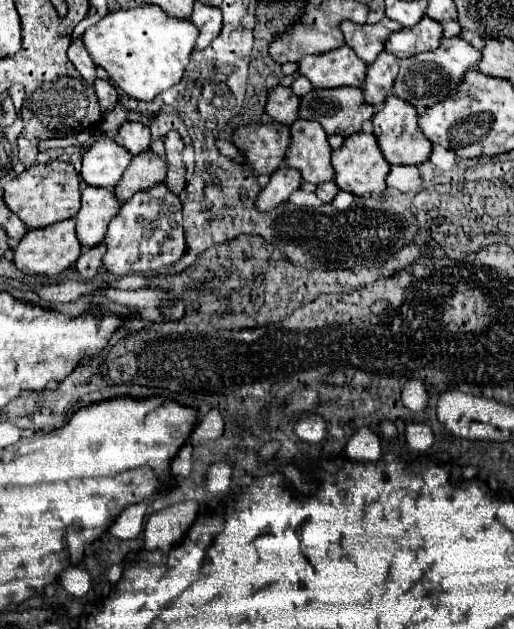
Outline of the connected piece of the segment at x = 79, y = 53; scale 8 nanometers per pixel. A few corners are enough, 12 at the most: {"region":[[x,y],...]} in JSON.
{"region":[[80,39],[70,45],[68,59],[92,85],[96,65]]}

